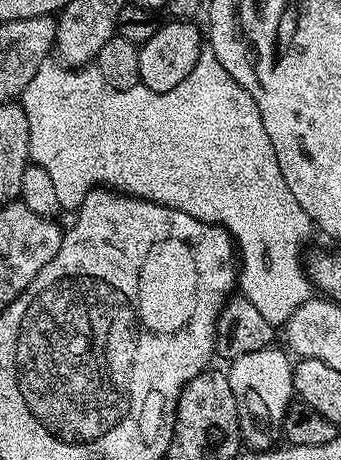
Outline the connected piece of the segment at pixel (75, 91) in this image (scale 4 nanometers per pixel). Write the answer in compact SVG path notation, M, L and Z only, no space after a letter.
M203 51L199 61L196 62L195 69L188 74L184 82L180 82L175 89L168 90L167 93L150 92L143 86L120 90L108 86L108 82L104 82L104 78L98 73L97 67L83 66L76 69L63 66L58 62L47 62L40 66L40 70L36 70L32 82L28 82L28 86L22 91L20 103L28 118L31 161L43 167L52 178L52 183L56 186L56 198L62 210L78 209L88 193L94 188L105 186L111 190L121 190L123 193L138 196L142 200L151 200L175 208L184 214L192 214L192 218L203 220L205 224L216 224L225 228L234 237L236 252L240 257L237 287L241 295L246 296L248 302L256 306L256 310L260 310L260 318L264 318L267 325L285 325L286 319L302 303L311 299L312 285L304 267L304 252L302 256L302 247L305 246L310 232L312 233L310 219L308 214L304 214L304 210L300 210L300 202L292 198L292 190L288 190L288 182L284 182L284 174L280 174L280 162L276 162L276 150L272 150L272 141L264 130L264 122L260 122L260 110L256 110L256 102L252 102L248 90L244 90L244 86L240 86L236 78L232 78L232 74L224 70L224 66L220 66L213 52Z

